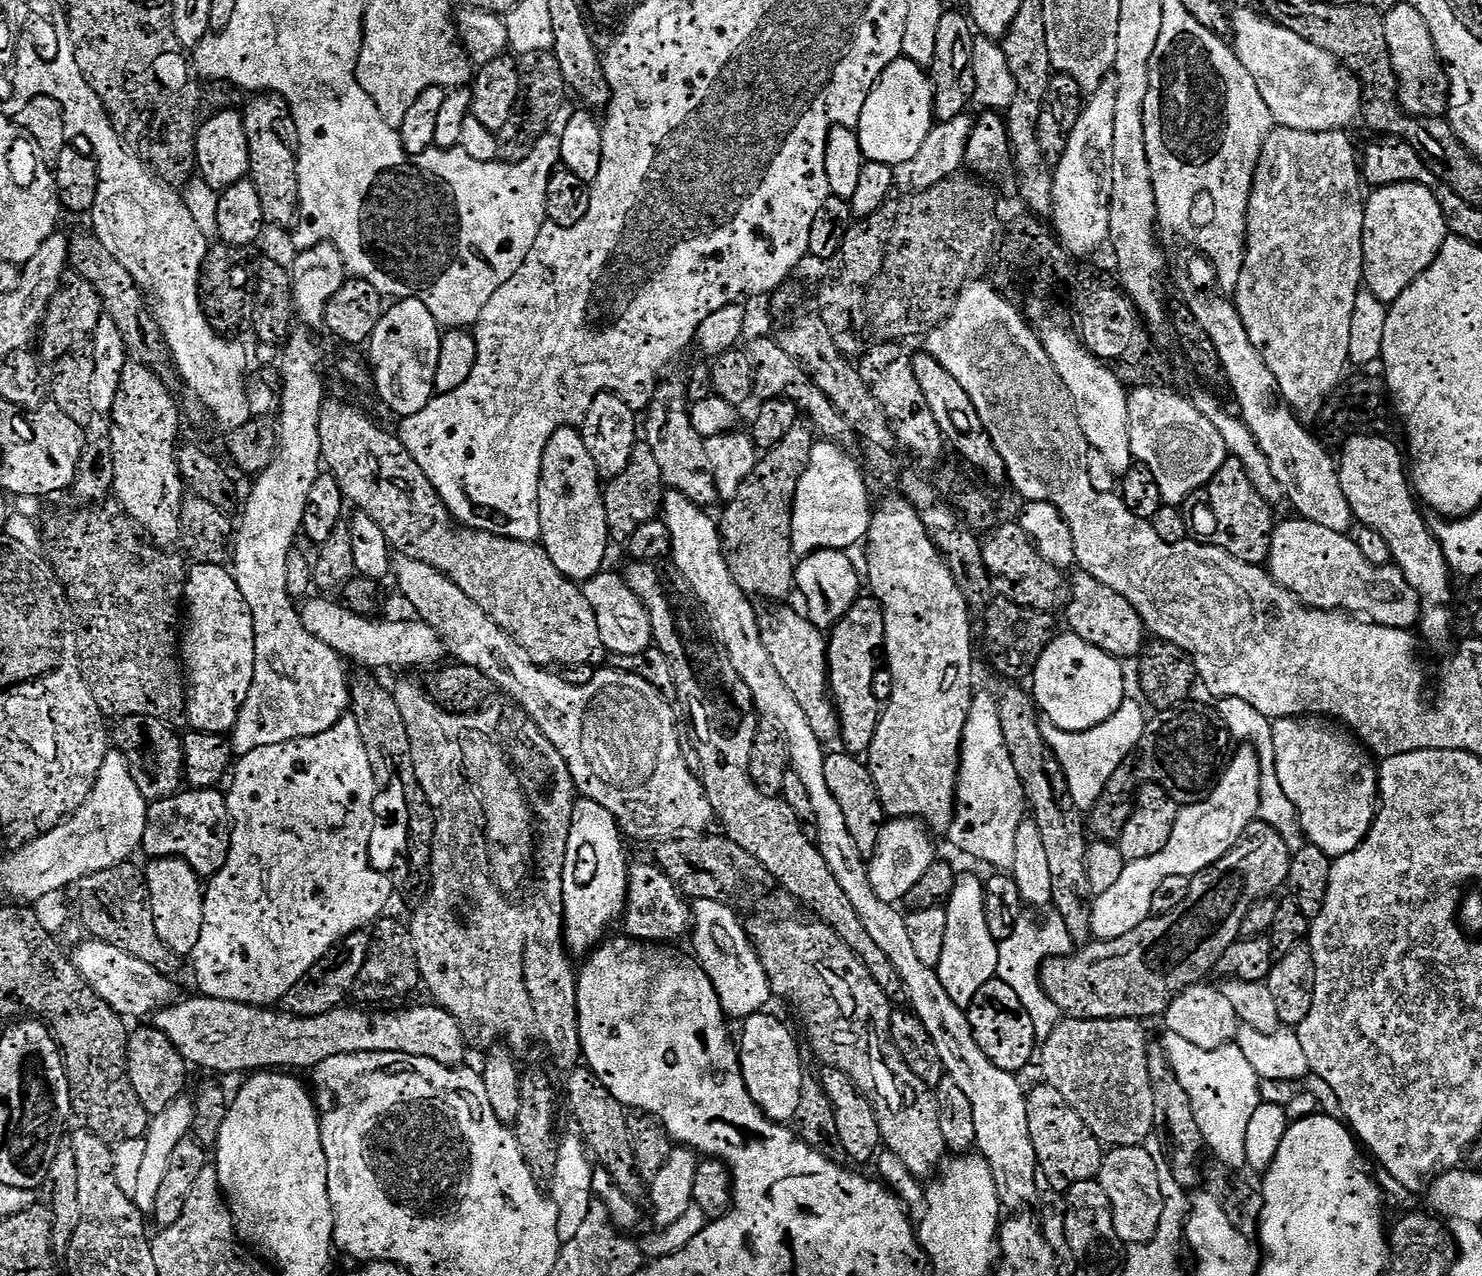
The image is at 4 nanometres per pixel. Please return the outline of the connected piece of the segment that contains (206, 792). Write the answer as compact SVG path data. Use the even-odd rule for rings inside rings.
M193 788L181 790L174 796L164 800L153 800L148 805L146 830L142 852L148 858L175 858L185 860L192 867L196 875L201 878L211 878L226 866L226 858L232 841L232 822L228 818L228 802L223 791L216 788Z

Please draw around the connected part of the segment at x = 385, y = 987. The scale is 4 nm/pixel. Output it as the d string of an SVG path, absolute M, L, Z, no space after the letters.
M381 918L375 921L371 929L370 950L358 982L354 982L351 999L360 1006L388 1006L391 1000L400 1000L408 996L417 987L421 987L420 971L416 961L416 951L412 942L409 925L400 920Z

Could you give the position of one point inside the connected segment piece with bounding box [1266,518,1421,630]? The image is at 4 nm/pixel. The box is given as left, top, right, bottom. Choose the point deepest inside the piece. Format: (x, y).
(1323, 568)

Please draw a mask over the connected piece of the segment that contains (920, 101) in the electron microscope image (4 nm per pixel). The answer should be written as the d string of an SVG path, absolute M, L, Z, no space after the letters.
M898 59L890 62L886 70L876 79L876 85L862 106L860 123L854 131L860 139L860 152L865 161L873 160L893 166L911 164L922 142L934 125L932 110L932 81L929 73L919 68L912 60Z

